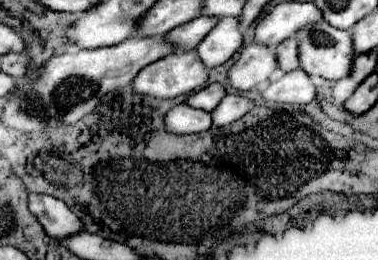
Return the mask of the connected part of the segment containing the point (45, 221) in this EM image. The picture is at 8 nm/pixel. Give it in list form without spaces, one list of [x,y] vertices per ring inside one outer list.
[[[30,193],[28,209],[40,221],[44,231],[54,239],[62,239],[64,235],[74,235],[76,231],[82,231],[80,219],[76,219],[76,215],[52,195]]]

